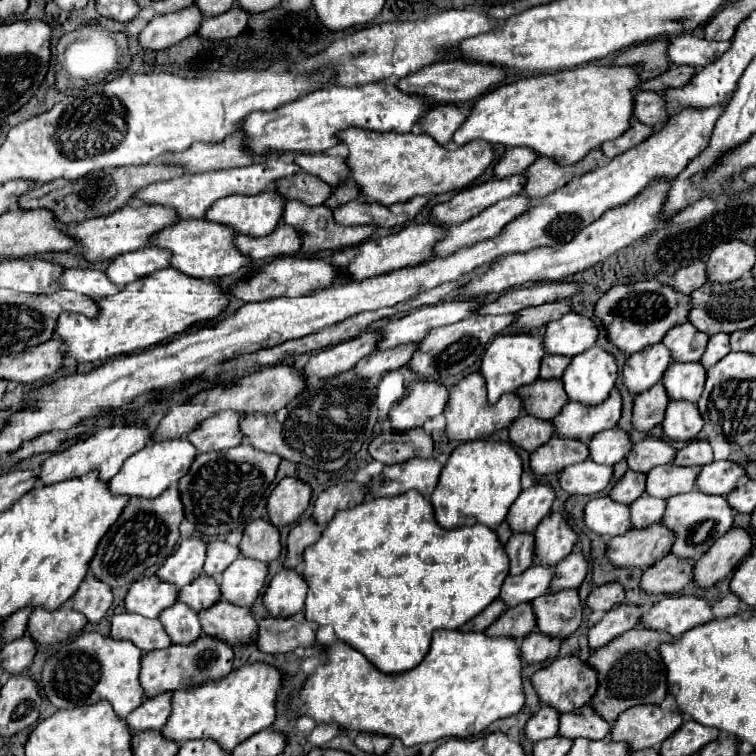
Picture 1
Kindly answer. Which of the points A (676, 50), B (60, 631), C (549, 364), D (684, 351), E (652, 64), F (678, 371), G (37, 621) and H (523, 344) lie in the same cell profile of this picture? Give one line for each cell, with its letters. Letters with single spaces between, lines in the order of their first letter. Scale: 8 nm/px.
A
B G
C
D
E
F
H

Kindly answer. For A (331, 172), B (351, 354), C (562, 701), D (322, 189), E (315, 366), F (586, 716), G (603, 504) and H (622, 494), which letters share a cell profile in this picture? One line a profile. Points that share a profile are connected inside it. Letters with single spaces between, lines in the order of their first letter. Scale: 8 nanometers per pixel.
A
B E
C
D
F
G
H

